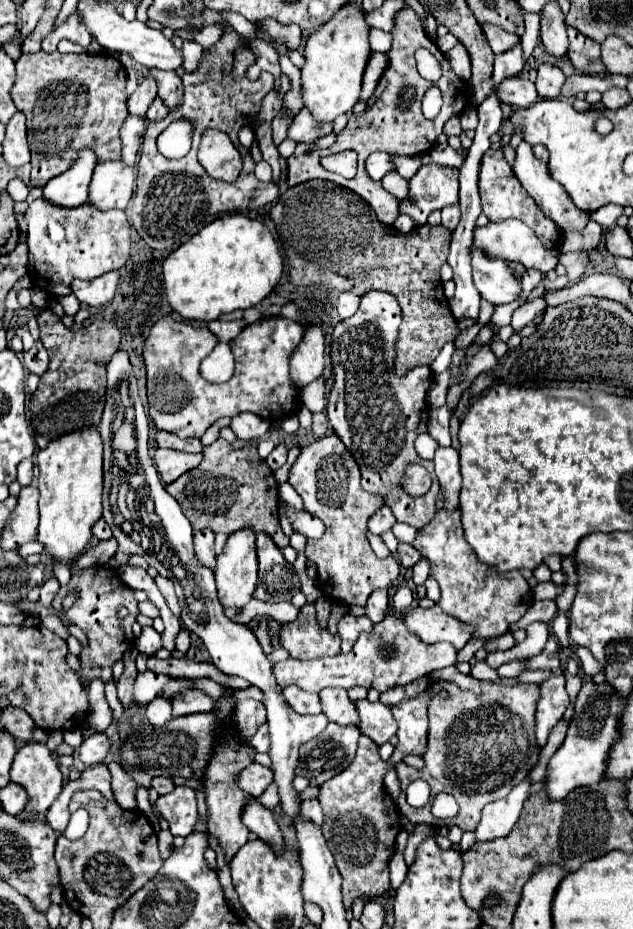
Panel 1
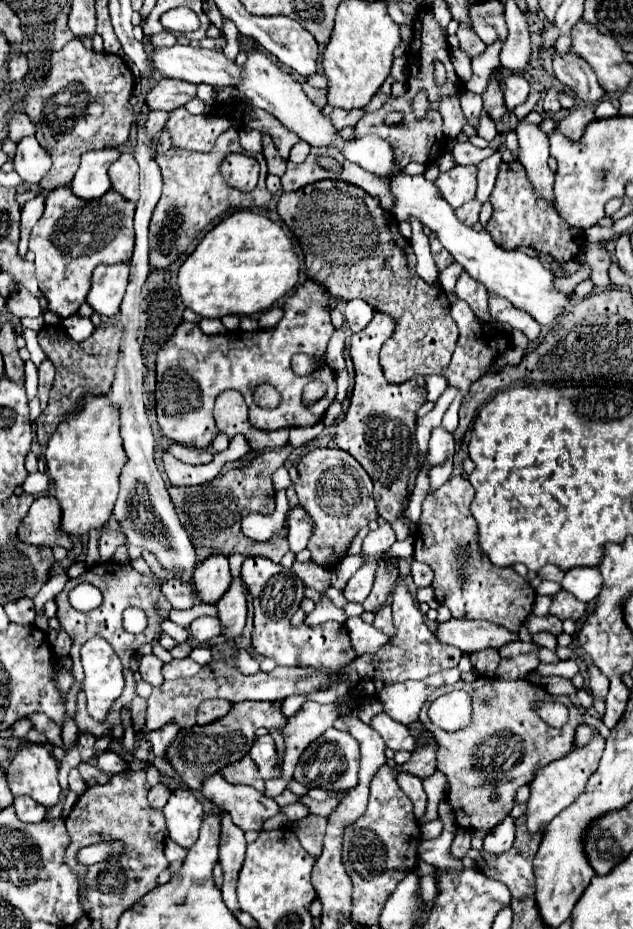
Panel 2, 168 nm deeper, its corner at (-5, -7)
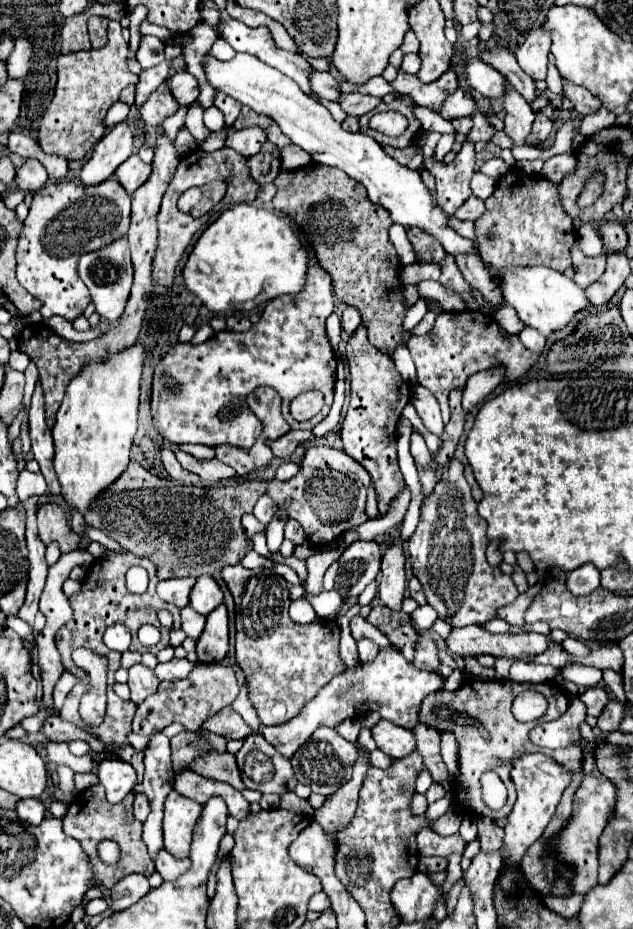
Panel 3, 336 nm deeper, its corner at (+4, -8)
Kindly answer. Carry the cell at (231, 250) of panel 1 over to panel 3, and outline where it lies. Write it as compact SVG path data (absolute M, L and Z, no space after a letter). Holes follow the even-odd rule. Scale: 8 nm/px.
M237 205L221 213L197 239L183 269L185 287L213 311L229 309L250 311L259 303L285 293L297 293L305 285L307 251L299 241L297 229L287 218L259 209L255 205ZM207 261L211 273L203 273L199 263Z

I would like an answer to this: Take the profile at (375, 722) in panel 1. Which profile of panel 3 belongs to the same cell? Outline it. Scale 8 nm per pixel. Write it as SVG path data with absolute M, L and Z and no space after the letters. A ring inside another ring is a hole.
M381 719L371 729L371 733L373 733L373 739L375 739L377 747L389 757L401 759L401 757L407 757L409 753L415 751L415 737L409 729L391 725L389 721Z

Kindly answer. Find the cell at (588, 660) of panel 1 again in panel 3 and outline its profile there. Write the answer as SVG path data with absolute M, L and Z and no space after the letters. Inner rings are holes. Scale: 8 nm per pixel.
M597 685L597 687L589 687L585 693L581 693L579 699L585 703L587 715L599 717L599 713L603 711L603 707L605 707L607 701L609 701L609 693L607 693L603 687Z

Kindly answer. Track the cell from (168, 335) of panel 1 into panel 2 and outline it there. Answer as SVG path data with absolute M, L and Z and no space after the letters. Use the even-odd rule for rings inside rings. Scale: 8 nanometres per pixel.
M306 278L304 282L298 282L294 294L284 302L282 310L282 320L270 330L234 330L208 336L192 322L182 322L176 328L172 338L160 348L156 360L156 414L164 436L184 446L208 448L218 436L212 416L214 400L224 390L238 390L244 396L250 424L258 430L314 426L322 420L324 412L336 398L336 374L324 360L328 340L334 334L334 326L330 322L330 294L326 286ZM300 352L312 356L318 362L318 370L308 376L294 374L290 360ZM312 380L322 380L328 386L328 394L308 408L302 404L302 390ZM260 384L272 384L282 394L278 408L264 410L254 404L252 394Z

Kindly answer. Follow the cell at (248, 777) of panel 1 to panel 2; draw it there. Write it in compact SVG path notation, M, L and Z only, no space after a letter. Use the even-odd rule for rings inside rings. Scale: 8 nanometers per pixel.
M244 756L220 770L220 774L232 782L232 784L246 784L254 786L258 792L264 792L264 782L260 780L260 774L256 772L256 764L252 764L250 756Z

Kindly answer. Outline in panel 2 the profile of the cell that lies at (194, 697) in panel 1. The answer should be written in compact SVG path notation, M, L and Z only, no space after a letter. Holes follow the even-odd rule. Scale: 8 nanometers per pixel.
M208 700L208 702L200 704L196 720L200 726L212 724L212 722L224 718L230 712L230 708L232 708L232 702L228 702L228 700Z

